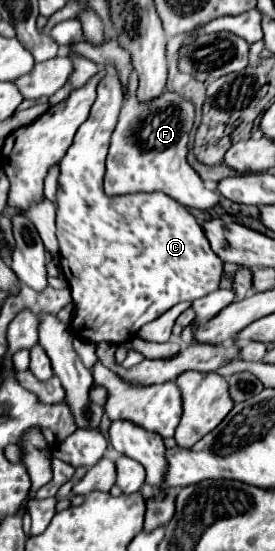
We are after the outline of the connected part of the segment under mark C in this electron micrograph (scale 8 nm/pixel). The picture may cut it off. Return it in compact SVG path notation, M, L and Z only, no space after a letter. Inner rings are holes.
M112 68L98 86L98 98L92 106L88 120L78 128L74 144L68 148L60 162L58 178L58 202L56 202L56 236L60 242L60 266L70 284L76 312L72 316L72 332L92 344L110 342L122 344L148 322L156 320L168 308L178 302L192 302L202 298L220 286L222 260L214 256L196 218L174 204L160 192L154 194L128 194L106 196L104 194L104 160L108 154L110 136L116 128L122 108L122 86Z

